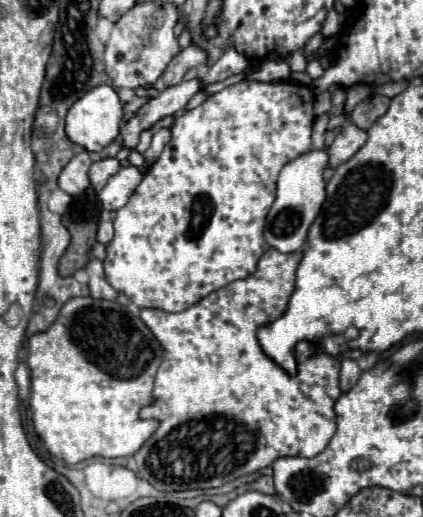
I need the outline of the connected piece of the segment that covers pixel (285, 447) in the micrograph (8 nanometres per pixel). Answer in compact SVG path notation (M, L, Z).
M268 249L258 261L254 275L206 295L180 313L168 313L158 307L138 307L138 315L164 347L164 359L154 381L154 405L140 411L144 419L158 419L160 427L134 455L142 479L150 481L156 489L184 491L220 487L264 469L280 457L314 457L326 449L336 431L336 411L332 405L342 393L340 361L320 351L314 341L300 341L296 347L298 373L290 375L272 361L256 341L256 329L268 325L268 321L276 321L276 317L284 313L300 257L302 251L280 253L278 249Z

